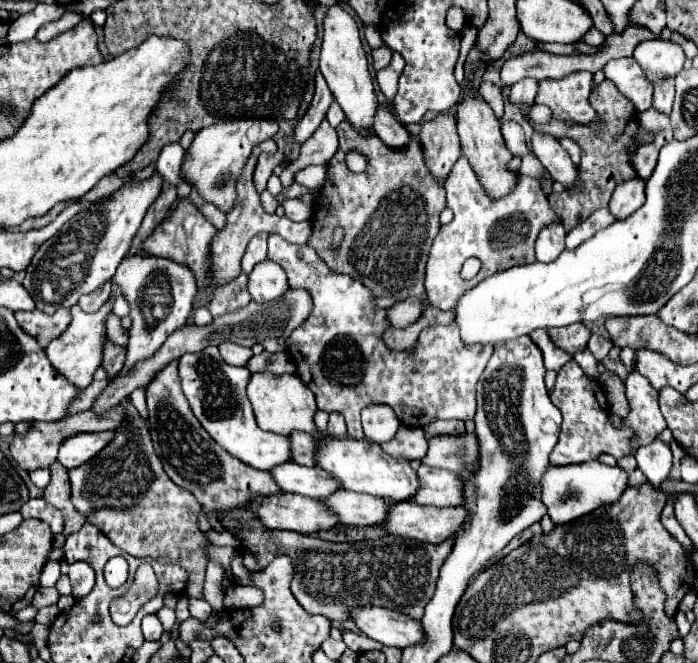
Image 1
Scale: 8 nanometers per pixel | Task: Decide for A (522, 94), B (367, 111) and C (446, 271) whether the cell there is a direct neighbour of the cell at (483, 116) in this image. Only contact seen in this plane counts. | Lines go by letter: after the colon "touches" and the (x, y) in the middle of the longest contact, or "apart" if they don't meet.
A: apart
B: apart
C: touches (482, 184)

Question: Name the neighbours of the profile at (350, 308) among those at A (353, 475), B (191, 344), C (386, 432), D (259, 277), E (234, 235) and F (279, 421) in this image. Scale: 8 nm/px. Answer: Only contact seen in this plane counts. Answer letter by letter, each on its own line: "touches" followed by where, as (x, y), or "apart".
A: touches (355, 439)
B: touches (306, 318)
C: touches (377, 403)
D: touches (281, 268)
E: touches (287, 239)
F: touches (309, 388)

